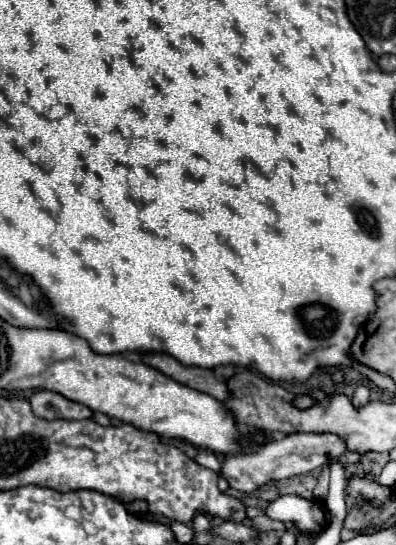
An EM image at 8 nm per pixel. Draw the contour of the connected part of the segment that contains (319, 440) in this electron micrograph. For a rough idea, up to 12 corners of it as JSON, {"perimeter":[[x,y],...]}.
{"perimeter":[[289,434],[227,456],[219,474],[239,492],[313,472],[349,452],[335,434]]}

